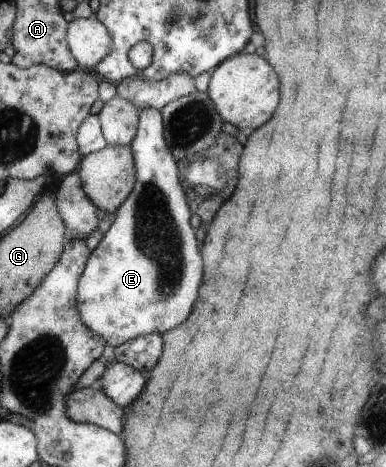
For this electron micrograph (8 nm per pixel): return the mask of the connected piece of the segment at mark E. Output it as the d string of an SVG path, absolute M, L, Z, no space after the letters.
M155 107L142 108L138 132L130 147L137 167L137 181L130 196L116 210L113 224L90 252L78 286L80 315L86 325L97 331L113 348L141 335L162 335L185 322L197 300L197 290L203 276L203 260L195 240L195 230L191 228L189 200L180 183L180 164L167 146L161 110Z

